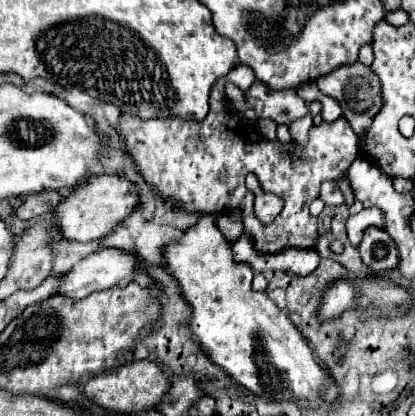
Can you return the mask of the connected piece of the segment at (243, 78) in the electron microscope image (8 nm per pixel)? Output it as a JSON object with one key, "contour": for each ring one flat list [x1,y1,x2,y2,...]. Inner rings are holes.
{"contour":[[236,65,236,67,228,73,226,81,234,83,234,85,245,91,256,81,256,77,254,77,254,73,250,73,250,67,246,67,246,65]]}

